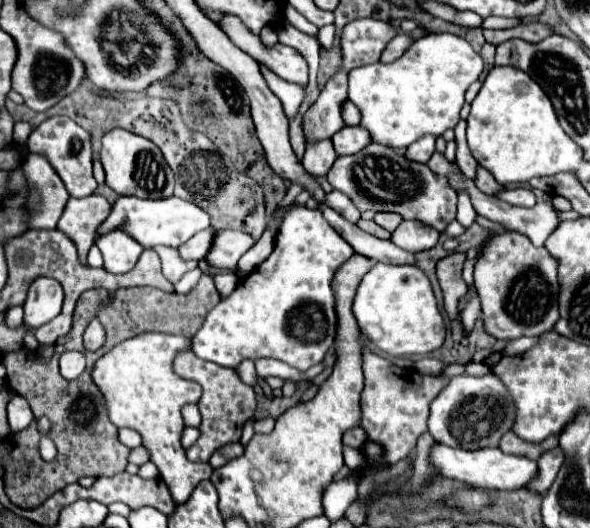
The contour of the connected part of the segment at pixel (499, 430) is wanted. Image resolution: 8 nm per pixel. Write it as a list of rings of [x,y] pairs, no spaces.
[[[492,372],[482,378],[474,378],[468,374],[454,376],[452,382],[430,404],[428,432],[436,438],[436,442],[452,448],[478,450],[498,446],[502,434],[510,432],[514,424],[514,414],[516,408],[510,402],[506,386]]]

